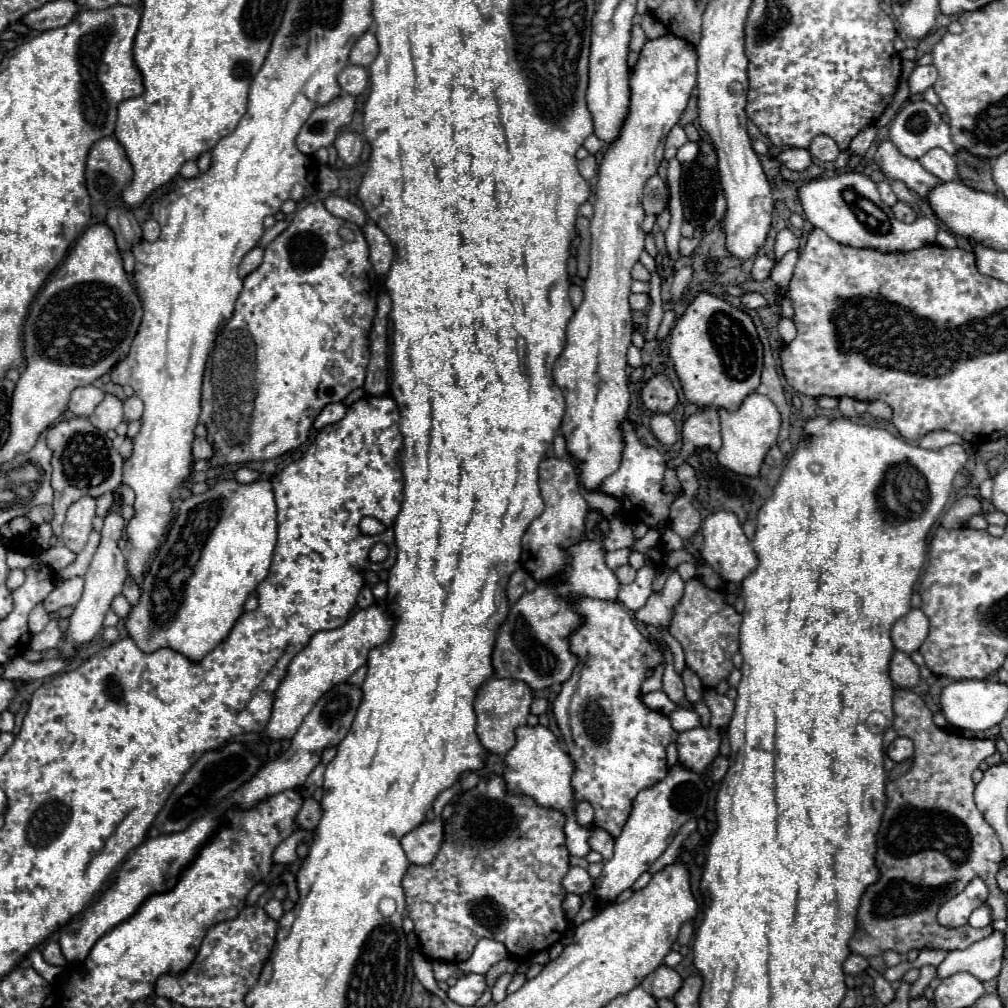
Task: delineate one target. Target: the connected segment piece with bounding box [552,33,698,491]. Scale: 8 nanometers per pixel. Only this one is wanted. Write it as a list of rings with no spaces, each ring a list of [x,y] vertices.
[[[664,35],[664,37],[658,37],[658,39],[650,39],[644,43],[642,51],[640,51],[640,59],[636,63],[636,67],[632,69],[630,73],[630,115],[628,119],[624,121],[624,127],[622,127],[622,135],[618,141],[614,141],[614,145],[610,145],[604,153],[604,159],[600,163],[600,173],[598,173],[598,185],[596,185],[596,199],[598,203],[594,203],[594,217],[592,217],[592,223],[590,223],[590,233],[592,233],[592,249],[590,249],[590,271],[588,271],[588,277],[582,285],[584,289],[584,299],[582,299],[582,305],[574,311],[572,319],[568,321],[566,325],[566,345],[564,345],[564,351],[562,355],[556,359],[554,363],[554,381],[556,385],[562,389],[564,397],[566,397],[566,415],[562,419],[562,435],[566,437],[566,447],[570,451],[572,457],[576,457],[582,473],[580,473],[580,481],[584,483],[584,487],[588,491],[596,489],[602,479],[606,479],[608,475],[612,475],[618,465],[620,465],[620,455],[622,455],[622,435],[620,435],[620,429],[618,425],[626,419],[626,411],[628,411],[628,405],[630,405],[630,391],[628,391],[628,373],[626,373],[626,351],[630,347],[630,339],[632,339],[632,309],[628,305],[628,295],[630,295],[630,285],[632,285],[632,277],[630,277],[630,271],[634,267],[634,263],[638,261],[640,253],[644,251],[644,231],[642,231],[642,221],[644,221],[644,209],[642,209],[642,189],[644,189],[644,183],[648,181],[648,177],[656,175],[662,159],[664,159],[664,141],[666,141],[666,135],[670,133],[670,129],[680,121],[680,115],[684,113],[686,105],[688,105],[688,99],[690,99],[690,93],[696,85],[696,63],[698,63],[698,57],[696,57],[696,47],[692,43],[688,43],[686,39],[680,39],[678,35]]]

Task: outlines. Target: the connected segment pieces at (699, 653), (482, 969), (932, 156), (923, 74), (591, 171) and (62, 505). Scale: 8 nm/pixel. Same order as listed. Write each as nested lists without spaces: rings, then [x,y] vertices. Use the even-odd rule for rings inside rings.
[[[698,579],[686,581],[684,597],[676,607],[676,613],[670,621],[670,635],[676,637],[684,649],[686,665],[696,671],[706,689],[714,689],[722,679],[730,675],[734,669],[732,655],[738,651],[738,629],[742,623],[742,615],[734,611],[734,607],[724,603],[724,595],[720,591],[712,591],[704,587]]]
[[[480,939],[472,957],[464,963],[460,963],[460,969],[464,973],[486,973],[494,963],[506,959],[506,947],[500,941],[494,939]]]
[[[930,149],[918,161],[926,171],[940,177],[942,181],[954,181],[956,179],[956,161],[944,149]]]
[[[918,65],[918,67],[912,71],[910,79],[908,79],[910,91],[912,91],[912,93],[924,93],[924,89],[928,89],[928,87],[934,85],[936,77],[938,77],[938,71],[936,71],[934,65]]]
[[[588,155],[586,159],[578,161],[578,169],[580,169],[580,175],[584,179],[592,179],[596,175],[596,169],[598,169],[598,163],[596,163],[594,155]]]
[[[74,417],[56,423],[46,433],[46,443],[52,451],[52,489],[54,489],[54,519],[50,521],[52,533],[62,539],[62,523],[68,505],[72,505],[80,495],[98,497],[102,493],[114,491],[122,483],[122,457],[112,447],[112,441],[96,429],[88,417]]]

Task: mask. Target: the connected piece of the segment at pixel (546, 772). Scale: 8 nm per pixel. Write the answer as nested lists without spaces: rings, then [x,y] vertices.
[[[522,725],[516,729],[516,743],[504,757],[504,779],[506,779],[508,793],[530,795],[542,807],[552,807],[552,809],[564,811],[564,815],[566,815],[566,825],[564,825],[566,847],[570,851],[570,855],[584,857],[590,851],[588,837],[590,837],[592,825],[580,827],[574,819],[574,807],[572,807],[574,797],[572,797],[572,787],[570,787],[572,771],[574,771],[572,759],[568,757],[568,753],[564,753],[560,749],[558,739],[554,737],[554,733],[548,727]]]

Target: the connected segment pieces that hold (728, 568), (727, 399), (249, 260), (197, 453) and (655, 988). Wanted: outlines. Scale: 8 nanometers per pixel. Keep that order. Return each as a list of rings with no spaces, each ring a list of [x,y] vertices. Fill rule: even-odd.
[[[718,511],[710,517],[706,517],[706,521],[702,523],[702,535],[704,535],[704,547],[702,547],[702,559],[714,569],[718,571],[718,575],[728,581],[728,583],[742,583],[754,569],[756,569],[756,555],[752,551],[750,541],[746,539],[738,519],[734,513],[726,513],[726,511]]]
[[[706,291],[698,293],[694,301],[686,307],[684,315],[676,321],[670,333],[668,351],[670,351],[670,359],[674,361],[674,369],[686,399],[698,407],[724,407],[728,411],[736,411],[736,407],[740,407],[744,397],[760,385],[762,343],[758,339],[758,333],[750,315],[712,293],[706,293]]]
[[[256,245],[252,251],[248,251],[248,255],[240,263],[240,271],[238,271],[240,277],[244,277],[250,271],[254,271],[262,263],[262,257],[264,257],[264,247],[260,247],[260,245]]]
[[[194,439],[192,445],[192,457],[194,459],[210,459],[212,457],[212,445],[206,439]]]
[[[660,965],[652,975],[652,995],[656,999],[674,997],[674,993],[680,989],[680,985],[682,985],[680,975],[668,965]]]

